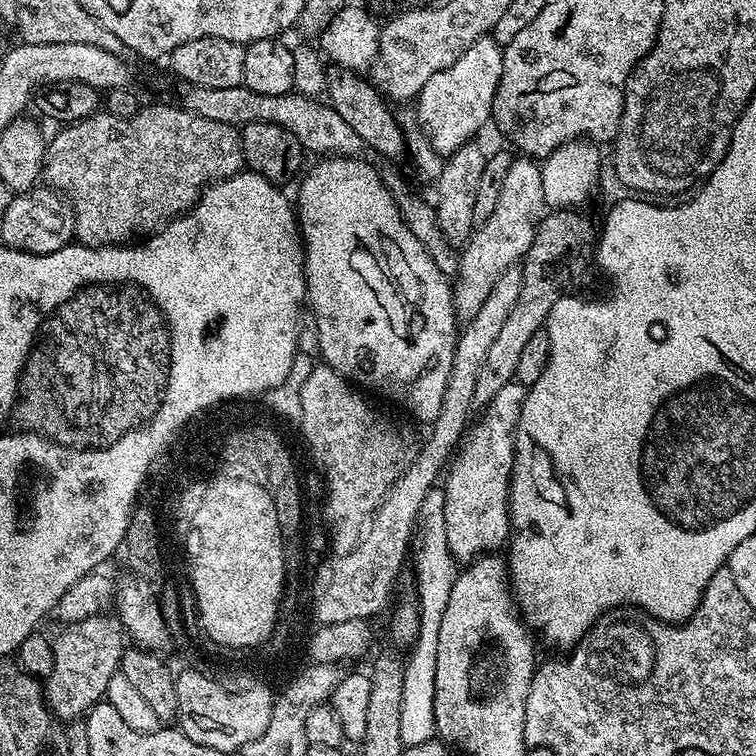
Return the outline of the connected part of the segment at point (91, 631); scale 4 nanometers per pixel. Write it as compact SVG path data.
M101 614L91 616L82 622L61 627L60 637L52 644L54 654L54 670L46 678L44 684L44 698L48 701L48 706L56 719L61 722L76 722L88 713L95 704L101 703L105 699L110 678L120 670L120 660L124 657L126 647L126 633L123 624L112 614Z

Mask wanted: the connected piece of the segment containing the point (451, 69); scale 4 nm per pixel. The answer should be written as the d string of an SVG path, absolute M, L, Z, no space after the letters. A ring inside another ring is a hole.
M490 36L479 39L471 44L446 70L440 70L426 82L423 90L416 97L416 116L422 129L421 133L431 147L442 158L449 157L456 149L471 141L484 124L491 119L494 94L501 80L502 62L504 61L503 47Z

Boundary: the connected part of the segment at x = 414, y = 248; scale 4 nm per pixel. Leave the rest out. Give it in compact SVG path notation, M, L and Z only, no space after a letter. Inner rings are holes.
M341 154L321 159L316 163L320 164L314 165L312 169L309 167L307 169L308 177L306 177L306 172L303 179L299 181L299 184L301 183L300 193L294 196L294 204L298 209L300 235L304 241L306 304L316 319L318 342L320 343L319 359L325 365L335 368L340 375L348 377L353 385L359 386L369 393L385 392L394 403L401 404L406 411L412 412L414 419L431 422L442 410L442 398L446 390L448 375L452 369L458 335L458 321L452 301L452 284L449 277L444 276L442 270L438 270L438 266L434 266L434 258L430 258L430 254L426 254L422 242L418 242L418 238L414 238L414 234L410 234L410 230L404 225L404 219L400 216L400 207L396 204L396 199L388 192L388 187L384 184L383 175L379 171L375 172L364 161L364 158ZM416 360L424 360L424 368L418 369L417 372Z

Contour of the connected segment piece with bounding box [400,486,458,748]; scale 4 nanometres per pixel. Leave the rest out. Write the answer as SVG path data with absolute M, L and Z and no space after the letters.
M437 486L431 488L422 498L422 510L418 521L418 539L414 544L414 556L416 552L416 593L418 607L420 609L420 621L418 622L418 634L411 644L412 652L403 661L404 685L402 686L402 742L409 748L425 744L427 740L436 736L436 723L434 722L434 670L438 666L438 630L442 627L442 614L446 611L446 602L450 602L450 590L454 590L454 582L458 575L458 562L452 556L450 546L446 542L446 518L444 517L444 489Z

